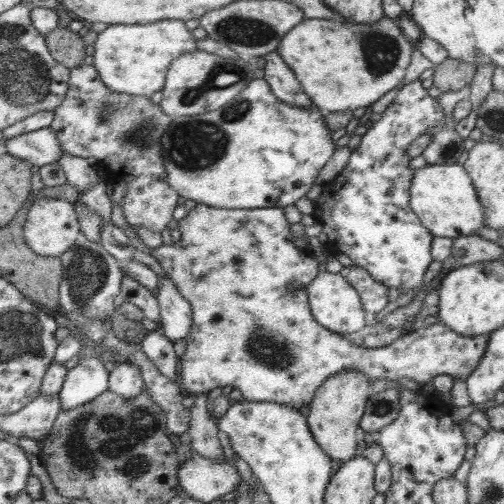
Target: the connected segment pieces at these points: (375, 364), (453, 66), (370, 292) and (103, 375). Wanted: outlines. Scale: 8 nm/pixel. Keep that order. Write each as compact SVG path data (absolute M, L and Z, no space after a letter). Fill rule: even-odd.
M197 203L194 208L189 210L186 218L182 218L179 223L176 234L176 241L170 246L162 245L159 248L152 249L154 257L162 266L165 274L171 279L173 285L180 291L180 294L191 304L192 307L192 329L185 336L186 350L183 357L180 357L180 380L183 381L181 388L185 394L199 395L208 393L213 388L233 386L238 388L246 401L256 402L277 402L289 406L293 409L300 409L311 403L311 398L315 395L316 389L328 378L335 374L340 374L343 370L357 368L366 378L375 381L377 378L388 378L398 381L400 378L415 379L421 386L428 383L436 375L450 375L453 378L465 381L468 375L474 370L475 366L481 361L486 347L489 344L488 334L478 336L466 336L452 331L442 322L432 324L428 328L418 326L405 331L398 339L391 344L385 344L382 348L368 348L364 345L357 346L351 340L347 340L341 334L331 332L320 326L312 317L311 308L308 302L306 287L314 280L319 273L317 258L308 250L299 250L294 245L296 238L290 231L288 220L282 209L275 207L258 208L258 209L222 209L221 207L206 206ZM292 282L297 282L300 286L297 291L289 291L288 286Z
M448 58L434 66L433 86L442 92L462 90L466 84L470 84L480 63L470 64Z
M359 266L342 267L339 272L360 295L361 305L367 315L383 310L388 304L388 287L374 280L372 275Z
M90 357L80 359L80 362L73 362L65 376L62 388L58 392L61 410L72 410L86 404L107 390L109 390L109 372L103 365L103 357Z

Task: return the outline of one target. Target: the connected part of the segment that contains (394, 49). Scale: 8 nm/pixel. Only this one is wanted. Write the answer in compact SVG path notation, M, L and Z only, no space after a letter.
M385 16L374 24L304 18L282 37L277 51L319 110L340 112L369 106L392 90L404 78L413 49L396 21Z

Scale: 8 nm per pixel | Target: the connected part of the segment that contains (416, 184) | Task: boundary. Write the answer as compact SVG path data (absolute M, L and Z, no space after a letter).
M430 165L415 169L412 186L410 186L410 207L420 223L435 237L456 239L461 236L474 235L486 227L482 202L474 183L463 166Z

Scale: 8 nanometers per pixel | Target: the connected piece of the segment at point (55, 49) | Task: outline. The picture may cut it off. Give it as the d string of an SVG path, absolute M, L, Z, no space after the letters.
M64 24L45 34L45 43L56 62L72 69L83 64L86 45L82 33L74 32Z

